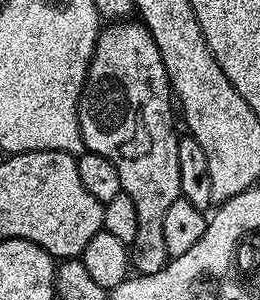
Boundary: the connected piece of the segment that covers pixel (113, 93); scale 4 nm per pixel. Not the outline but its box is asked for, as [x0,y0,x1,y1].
[77,19,181,274]

